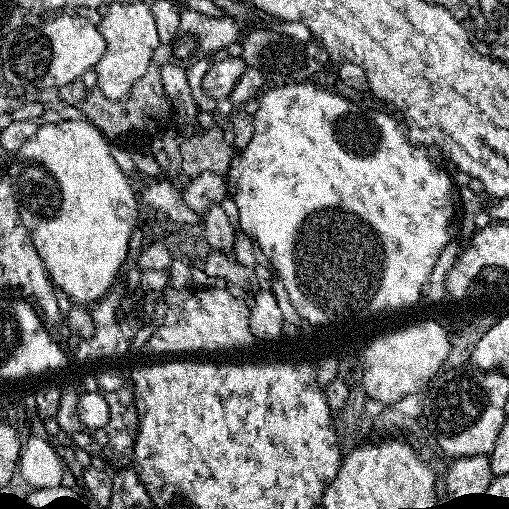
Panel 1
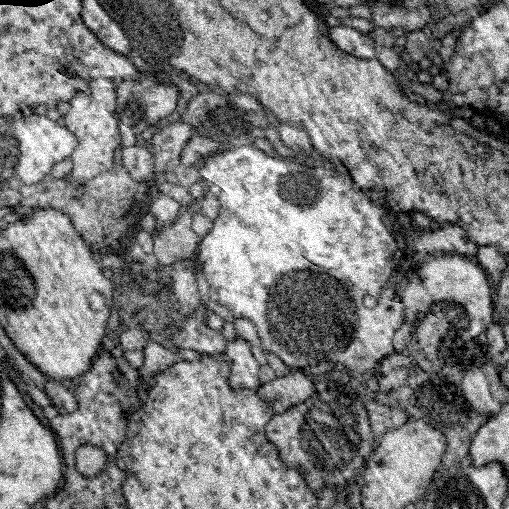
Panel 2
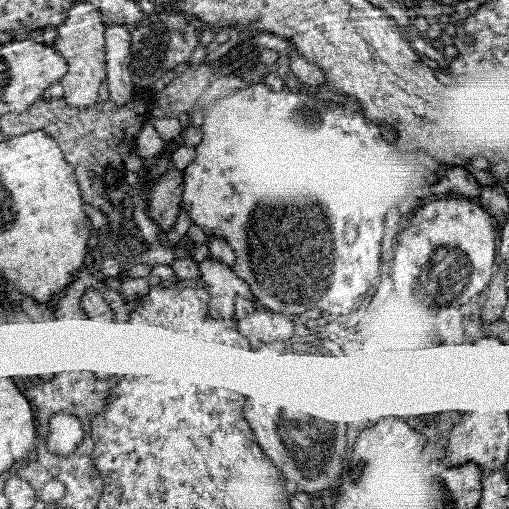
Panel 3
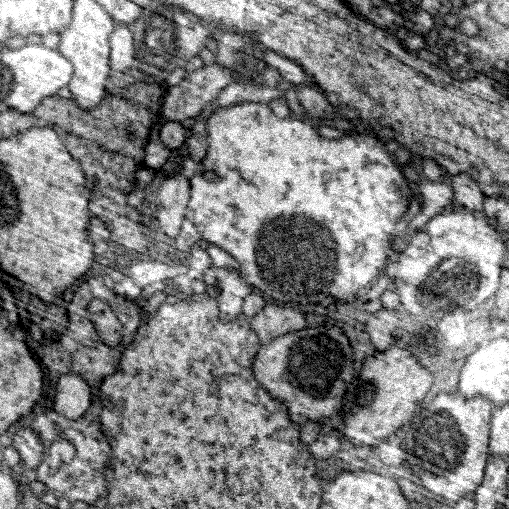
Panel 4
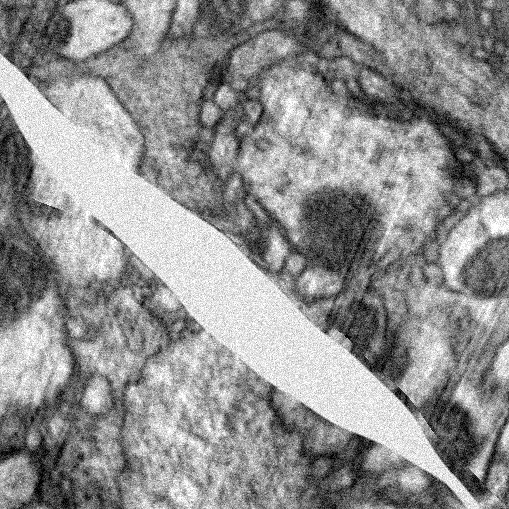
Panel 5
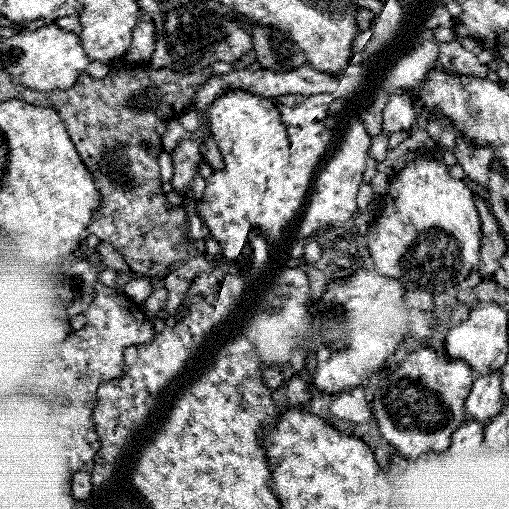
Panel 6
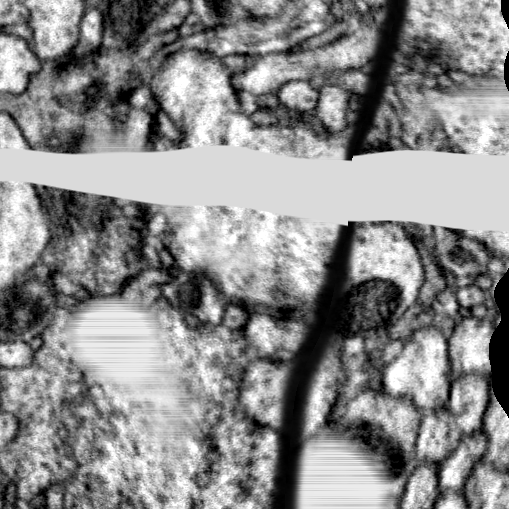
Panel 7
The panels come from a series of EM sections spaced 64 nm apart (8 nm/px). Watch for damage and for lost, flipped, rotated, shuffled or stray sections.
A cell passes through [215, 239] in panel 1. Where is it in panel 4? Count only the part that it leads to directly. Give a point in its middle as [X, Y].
[173, 204]

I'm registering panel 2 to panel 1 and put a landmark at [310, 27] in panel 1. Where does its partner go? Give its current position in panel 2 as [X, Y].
[247, 94]

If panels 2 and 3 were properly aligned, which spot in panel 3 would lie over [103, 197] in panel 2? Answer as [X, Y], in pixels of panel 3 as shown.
[87, 128]

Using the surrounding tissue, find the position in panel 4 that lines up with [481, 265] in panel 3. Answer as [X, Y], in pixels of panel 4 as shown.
[488, 274]

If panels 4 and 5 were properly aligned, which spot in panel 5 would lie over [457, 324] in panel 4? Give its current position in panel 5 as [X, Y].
[496, 309]

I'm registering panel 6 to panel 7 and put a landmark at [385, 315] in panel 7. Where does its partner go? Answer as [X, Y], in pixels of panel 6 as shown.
[452, 273]

